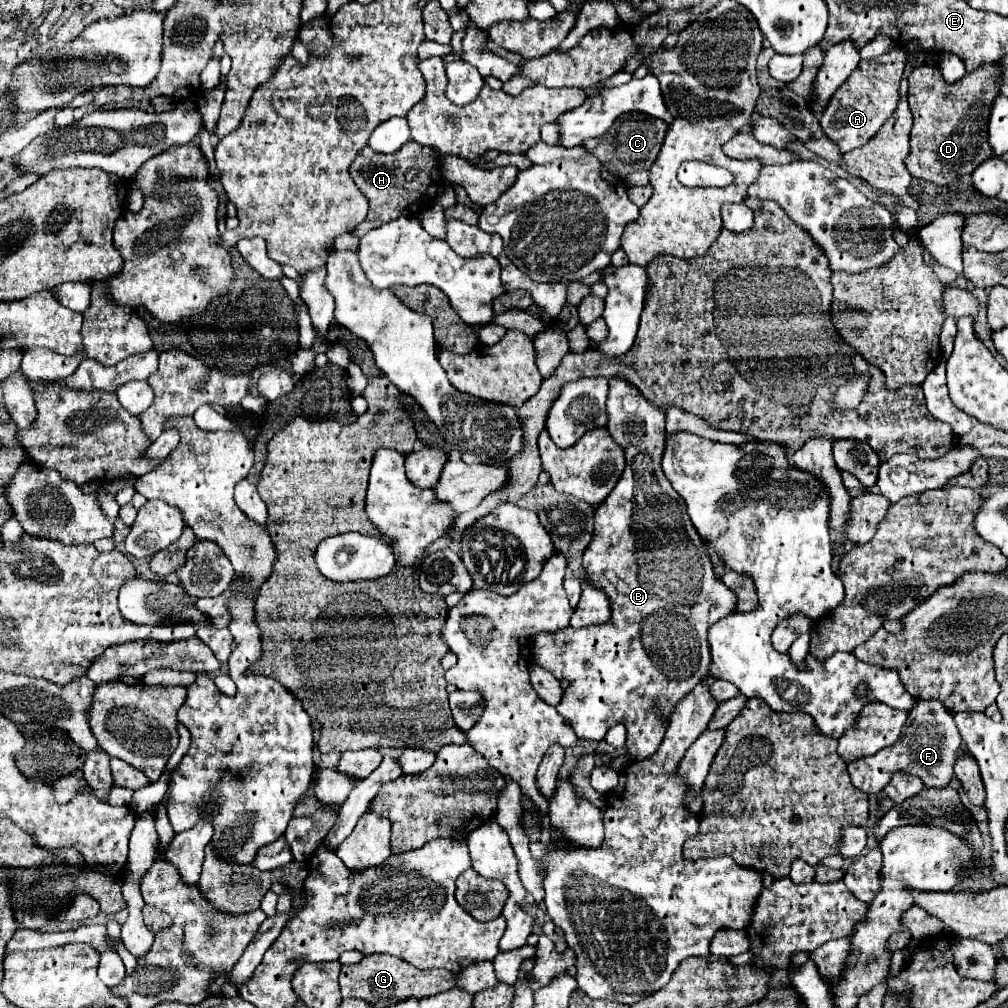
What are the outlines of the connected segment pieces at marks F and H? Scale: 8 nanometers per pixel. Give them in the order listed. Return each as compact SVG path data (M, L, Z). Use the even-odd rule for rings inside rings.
M916 701L910 711L910 719L904 729L904 739L894 743L894 747L882 749L868 759L858 759L848 763L848 773L852 777L852 785L868 795L878 795L890 783L894 771L906 771L908 775L916 775L922 779L926 787L948 787L954 777L954 765L960 755L966 755L962 735L954 725L952 713L942 707L942 701Z
M414 141L404 143L396 153L376 153L372 159L358 155L354 159L354 163L350 165L350 177L354 179L356 187L362 191L362 195L370 201L370 211L368 217L356 227L356 235L364 237L370 229L376 229L392 219L398 219L400 215L418 215L422 211L426 211L426 207L430 207L436 199L436 183L440 187L440 171L438 171L438 163L432 157L432 149L418 145ZM410 167L416 167L418 173L416 177L408 183L404 179L404 175L408 173Z

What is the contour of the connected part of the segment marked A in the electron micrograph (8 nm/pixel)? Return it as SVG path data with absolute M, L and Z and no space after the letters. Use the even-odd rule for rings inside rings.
M900 47L876 59L864 59L850 73L850 77L838 87L838 91L830 97L830 103L822 111L820 119L822 119L822 129L830 139L838 143L840 151L846 153L856 147L862 147L894 113L898 105L898 85L900 85L904 67L906 67L906 55Z

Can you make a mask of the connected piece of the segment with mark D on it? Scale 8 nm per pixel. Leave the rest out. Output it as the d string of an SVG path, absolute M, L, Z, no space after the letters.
M934 63L916 65L908 73L908 103L914 115L912 135L910 135L910 153L906 157L906 167L912 177L932 181L936 185L950 185L954 179L962 175L970 175L982 161L994 157L992 147L986 139L986 127L990 119L990 107L998 97L998 85L1002 85L1002 67L998 63L988 63L986 67L978 67L976 71L964 75L958 83L944 83L940 67Z

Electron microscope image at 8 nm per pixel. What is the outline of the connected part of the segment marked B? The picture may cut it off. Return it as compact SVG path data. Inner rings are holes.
M610 379L606 411L608 433L624 449L626 467L612 493L594 513L594 535L584 551L582 567L586 571L584 579L604 589L610 597L612 619L604 625L582 629L566 627L560 631L534 635L532 659L556 679L570 681L556 709L572 725L580 739L602 741L608 727L622 721L628 727L628 757L640 761L650 757L664 737L662 717L654 713L652 703L658 699L664 707L664 715L668 715L676 701L690 693L694 685L708 675L706 669L712 663L712 657L706 631L712 623L734 611L736 597L720 579L714 579L714 567L710 567L710 557L706 555L702 539L686 513L686 505L662 473L660 459L666 439L664 411L646 401L636 387L620 379ZM676 527L680 527L678 541L668 541L664 533ZM630 691L638 691L638 697L632 695L634 699L626 699Z

